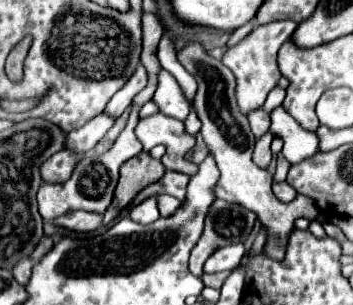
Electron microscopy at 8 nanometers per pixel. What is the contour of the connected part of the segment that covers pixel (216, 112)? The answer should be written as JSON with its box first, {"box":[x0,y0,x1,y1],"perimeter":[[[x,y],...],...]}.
{"box":[177,41,319,261],"perimeter":[[[189,41],[183,49],[177,51],[177,61],[197,79],[197,93],[193,99],[193,111],[201,119],[201,135],[203,141],[213,155],[217,167],[219,167],[219,181],[215,185],[215,195],[219,199],[225,199],[229,203],[241,203],[243,207],[251,209],[257,213],[261,225],[267,227],[267,243],[265,243],[265,253],[277,261],[282,261],[285,257],[285,241],[289,231],[293,231],[293,221],[297,217],[307,217],[315,219],[319,215],[317,205],[305,197],[297,195],[293,203],[281,203],[273,191],[271,191],[271,173],[257,167],[251,159],[253,155],[253,145],[255,137],[251,133],[249,121],[245,115],[241,115],[237,101],[235,101],[235,79],[229,67],[225,67],[221,61],[211,57],[203,43],[199,41]]]}

